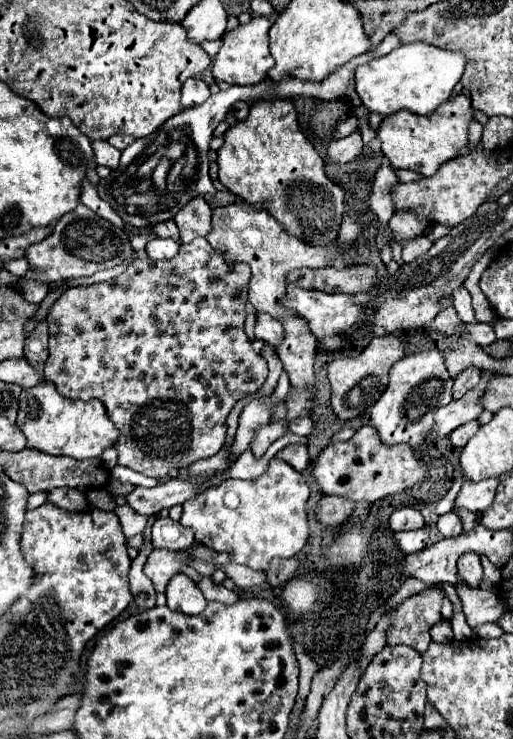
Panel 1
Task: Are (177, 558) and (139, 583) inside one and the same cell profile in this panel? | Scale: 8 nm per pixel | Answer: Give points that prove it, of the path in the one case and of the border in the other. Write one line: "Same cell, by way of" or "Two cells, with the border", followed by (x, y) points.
Two cells, with the border (155, 548), (148, 555), (143, 572), (151, 579), (157, 592)

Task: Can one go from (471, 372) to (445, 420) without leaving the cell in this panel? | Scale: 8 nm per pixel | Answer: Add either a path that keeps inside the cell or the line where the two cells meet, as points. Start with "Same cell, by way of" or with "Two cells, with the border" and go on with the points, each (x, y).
Two cells, with the border (453, 400), (461, 399), (468, 391), (470, 391), (470, 389), (474, 389), (474, 387), (478, 386), (479, 380), (481, 380), (482, 369)

